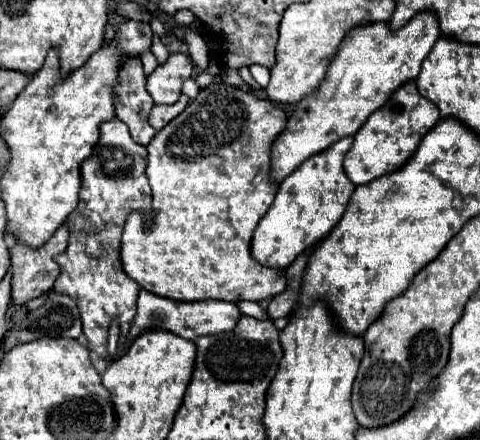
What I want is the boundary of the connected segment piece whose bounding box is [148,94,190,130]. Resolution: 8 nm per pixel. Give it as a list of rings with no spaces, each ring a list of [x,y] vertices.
[[[180,96],[178,98],[178,102],[176,104],[172,104],[172,106],[164,106],[164,104],[160,104],[160,106],[154,106],[152,108],[152,112],[150,112],[150,126],[154,128],[154,130],[162,130],[172,118],[176,118],[186,106],[190,104],[190,98],[188,96]]]

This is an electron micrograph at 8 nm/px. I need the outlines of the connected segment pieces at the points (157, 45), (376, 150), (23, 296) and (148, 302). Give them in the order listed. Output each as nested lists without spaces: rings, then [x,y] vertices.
[[[153,34],[151,50],[154,53],[159,64],[163,64],[169,57],[168,50],[161,42],[160,37],[156,34]]]
[[[406,82],[354,134],[354,144],[346,152],[346,158],[344,158],[344,170],[346,170],[348,178],[356,186],[360,186],[360,184],[368,184],[384,174],[396,172],[416,152],[424,134],[428,134],[436,126],[438,120],[440,120],[438,108],[430,100],[420,96],[414,82]]]
[[[60,226],[54,236],[42,246],[42,248],[28,248],[24,246],[22,242],[16,242],[12,248],[10,248],[10,270],[12,270],[12,292],[10,292],[10,304],[14,306],[22,306],[26,304],[28,300],[32,298],[38,298],[42,296],[44,292],[52,290],[58,274],[60,274],[60,268],[58,264],[54,262],[54,256],[64,252],[66,250],[66,244],[68,244],[68,230],[66,226]]]
[[[140,290],[140,296],[138,296],[138,312],[134,316],[134,322],[130,326],[130,332],[128,332],[128,340],[122,348],[122,352],[128,350],[128,346],[146,330],[166,330],[166,332],[172,332],[180,338],[188,338],[188,340],[194,340],[198,336],[206,336],[206,334],[220,334],[220,332],[228,332],[236,326],[240,318],[240,310],[235,302],[224,302],[219,300],[202,300],[195,302],[176,302],[176,300],[168,300],[168,298],[162,298],[162,296],[156,296],[152,292],[146,292],[146,290]]]

